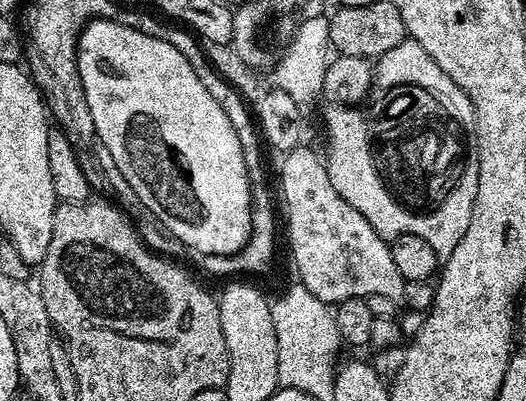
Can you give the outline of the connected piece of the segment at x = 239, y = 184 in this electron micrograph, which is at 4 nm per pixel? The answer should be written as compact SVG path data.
M107 17L92 19L85 25L76 46L76 60L78 61L78 77L86 93L86 105L90 105L95 138L100 138L99 146L108 151L110 157L114 157L114 165L118 165L122 177L128 182L130 188L134 189L134 193L138 195L138 201L148 211L149 216L163 227L173 240L176 238L178 242L185 243L196 255L237 255L247 245L252 232L252 183L248 179L246 157L242 153L238 133L234 133L234 125L230 125L230 117L226 117L222 105L214 101L214 97L210 97L206 85L198 81L198 73L190 69L190 61L186 61L186 57L182 57L182 53L178 53L174 45L158 38L157 35L138 33L138 29L130 29L119 23L117 19Z

